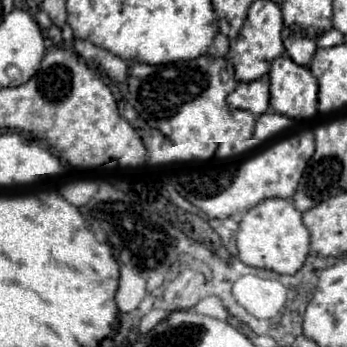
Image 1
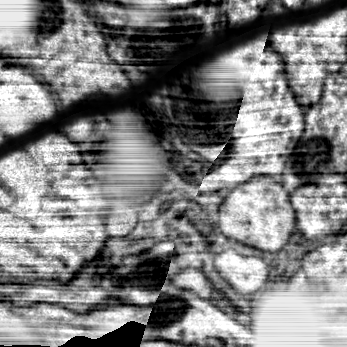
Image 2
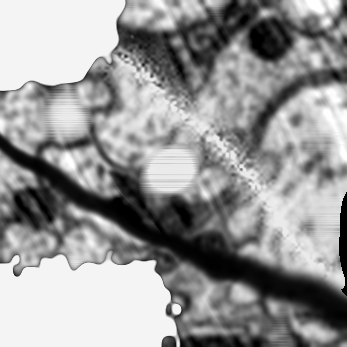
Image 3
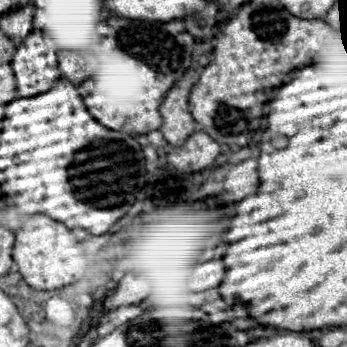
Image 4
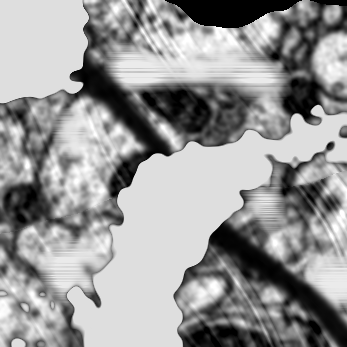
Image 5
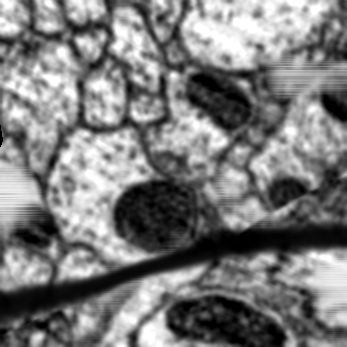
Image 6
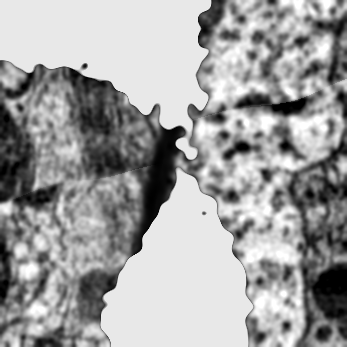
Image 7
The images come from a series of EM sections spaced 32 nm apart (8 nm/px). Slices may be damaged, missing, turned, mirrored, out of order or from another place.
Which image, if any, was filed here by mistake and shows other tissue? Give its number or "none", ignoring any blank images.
7

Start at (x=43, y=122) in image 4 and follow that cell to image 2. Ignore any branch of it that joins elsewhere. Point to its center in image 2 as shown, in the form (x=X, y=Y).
(x=243, y=125)

